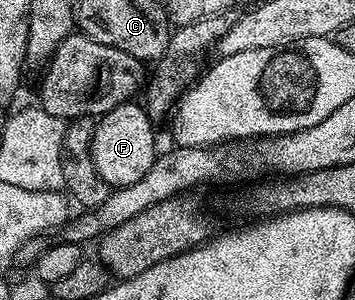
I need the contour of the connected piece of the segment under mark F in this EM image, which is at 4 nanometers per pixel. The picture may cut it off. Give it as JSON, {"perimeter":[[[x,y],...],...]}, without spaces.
{"perimeter":[[[135,103],[118,104],[116,108],[107,112],[106,115],[98,117],[95,125],[95,133],[93,134],[91,144],[92,160],[96,164],[97,174],[112,189],[124,188],[133,182],[138,182],[149,170],[149,166],[153,166],[157,155],[157,149],[155,149],[156,125],[151,117],[147,115],[146,107],[142,103]]]}

